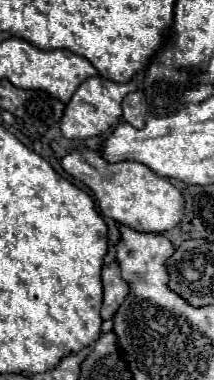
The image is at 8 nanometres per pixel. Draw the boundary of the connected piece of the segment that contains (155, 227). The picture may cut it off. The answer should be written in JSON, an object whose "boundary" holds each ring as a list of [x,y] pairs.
{"boundary":[[[75,149],[71,153],[67,153],[63,159],[61,159],[61,165],[63,169],[77,181],[85,183],[95,199],[99,201],[99,209],[105,217],[111,217],[123,225],[129,225],[131,229],[137,229],[137,231],[151,231],[151,233],[163,233],[163,231],[169,231],[173,229],[181,217],[183,217],[183,197],[181,193],[165,179],[165,177],[159,177],[155,175],[147,165],[143,163],[137,163],[137,161],[119,161],[119,163],[109,163],[105,161],[103,157],[99,157],[97,151],[93,149]]]}

